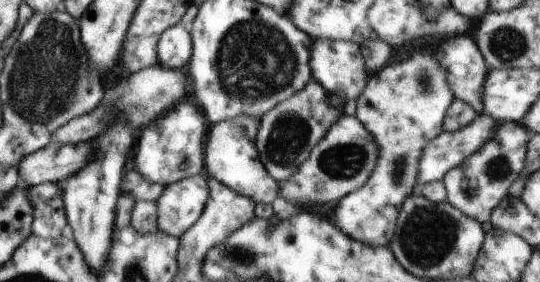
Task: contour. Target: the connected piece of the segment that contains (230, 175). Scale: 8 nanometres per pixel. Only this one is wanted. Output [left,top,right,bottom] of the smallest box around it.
[206,116,277,204]

